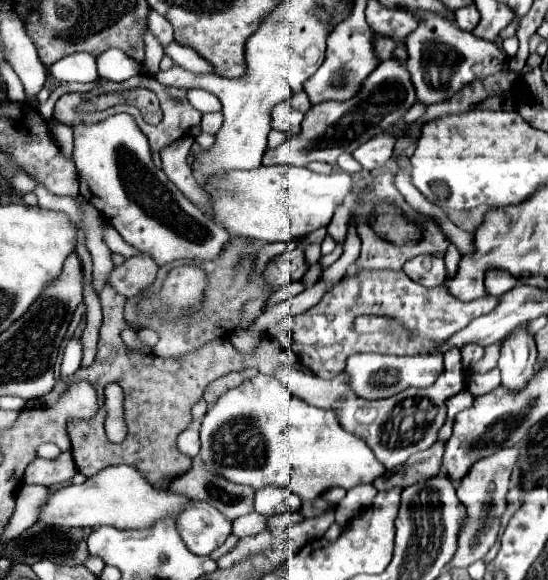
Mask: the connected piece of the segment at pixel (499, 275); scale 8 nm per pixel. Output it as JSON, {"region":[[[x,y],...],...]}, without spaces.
{"region":[[[491,270],[491,274],[487,274],[485,278],[485,290],[489,296],[501,296],[507,290],[515,288],[517,280],[511,278],[511,274],[503,274],[501,270]]]}

